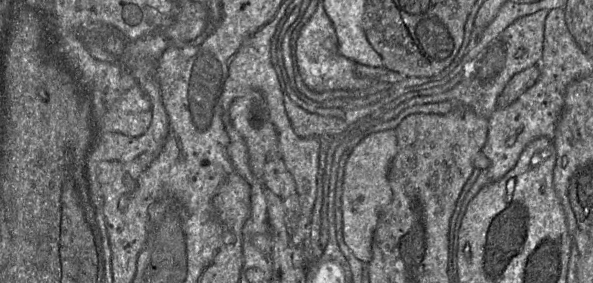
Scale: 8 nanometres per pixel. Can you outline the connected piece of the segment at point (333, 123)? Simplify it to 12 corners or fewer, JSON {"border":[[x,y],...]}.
{"border":[[283,94],[295,134],[301,138],[339,137],[342,118],[310,113]]}

